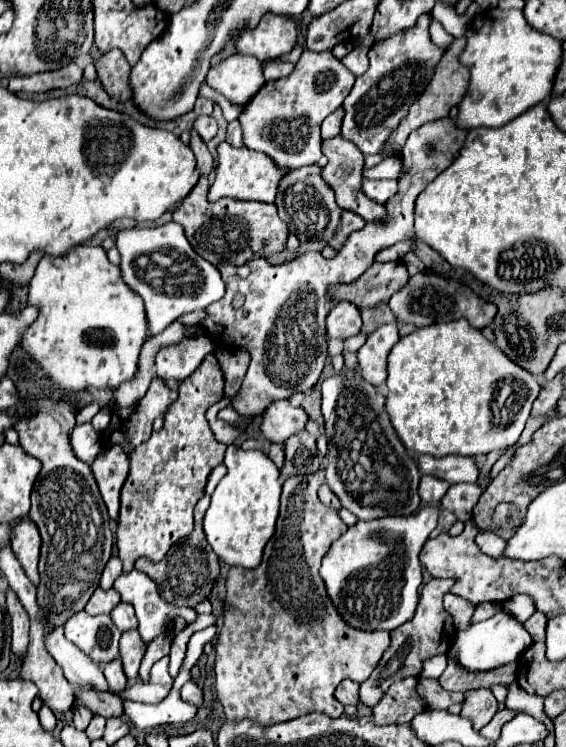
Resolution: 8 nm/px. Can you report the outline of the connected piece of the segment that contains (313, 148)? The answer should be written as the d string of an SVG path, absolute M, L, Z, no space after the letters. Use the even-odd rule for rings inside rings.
M304 51L288 77L266 81L240 113L238 121L242 125L244 147L272 157L280 169L316 163L322 157L320 125L342 105L354 79L356 77L332 55L332 51Z

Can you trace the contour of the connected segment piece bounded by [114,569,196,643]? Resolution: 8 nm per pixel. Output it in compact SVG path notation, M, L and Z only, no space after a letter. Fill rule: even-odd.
M132 569L130 573L122 573L114 583L114 589L120 593L122 601L134 605L138 619L137 630L144 643L166 632L173 613L174 617L182 617L188 623L196 619L196 613L190 607L176 607L164 601L160 597L158 585L148 575L136 569Z

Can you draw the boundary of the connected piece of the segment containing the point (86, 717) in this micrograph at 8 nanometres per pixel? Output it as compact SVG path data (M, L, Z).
M74 703L72 705L72 713L74 713L74 717L72 717L74 727L80 729L80 731L84 731L88 727L90 719L92 719L92 711L86 705L82 705L82 703Z

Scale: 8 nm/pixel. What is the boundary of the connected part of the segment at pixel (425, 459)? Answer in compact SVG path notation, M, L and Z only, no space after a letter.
M420 455L418 457L418 469L424 475L434 475L438 479L452 483L474 483L478 479L478 465L472 457L460 457L460 455L448 455L442 459Z

